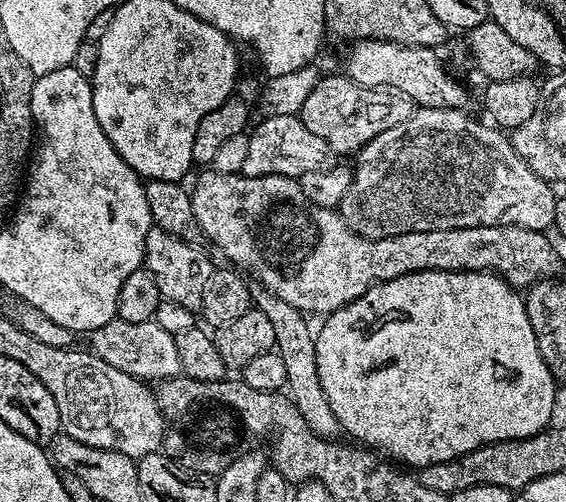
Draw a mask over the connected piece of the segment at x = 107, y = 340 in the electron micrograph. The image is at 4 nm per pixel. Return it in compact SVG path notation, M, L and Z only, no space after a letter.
M115 319L111 323L103 323L91 335L92 352L103 359L103 363L111 363L119 371L127 371L127 375L138 377L146 383L164 383L181 373L179 363L179 347L175 347L174 334L163 331L157 321L147 323L127 323Z

